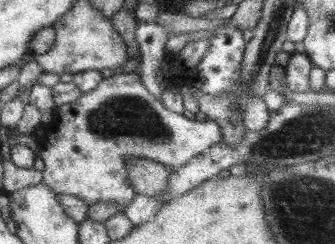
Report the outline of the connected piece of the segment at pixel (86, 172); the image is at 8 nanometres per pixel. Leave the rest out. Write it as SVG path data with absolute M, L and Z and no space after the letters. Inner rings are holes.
M132 72L105 73L104 80L94 90L82 93L78 100L56 108L48 134L33 142L44 164L42 181L54 192L77 196L90 205L111 202L123 212L137 195L133 192L124 168L128 157L136 156L139 160L146 158L176 170L220 140L220 127L213 120L199 122L166 110Z

